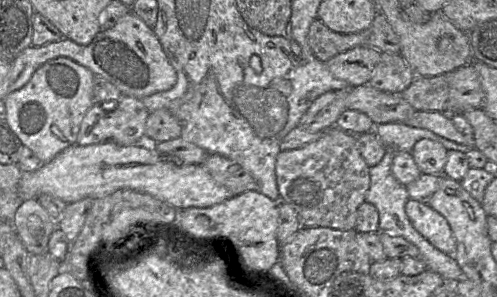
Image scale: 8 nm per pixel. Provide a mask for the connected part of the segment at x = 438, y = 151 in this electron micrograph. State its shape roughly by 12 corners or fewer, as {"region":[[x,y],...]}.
{"region":[[421,139],[411,154],[422,174],[441,175],[448,150]]}

